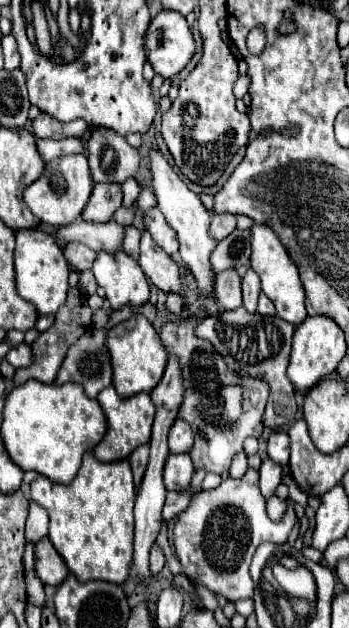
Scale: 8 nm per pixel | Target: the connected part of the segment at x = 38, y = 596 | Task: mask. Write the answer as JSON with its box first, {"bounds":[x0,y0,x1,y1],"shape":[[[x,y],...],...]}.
{"bounds":[26,572,44,606],"shape":[[[26,572],[26,586],[28,586],[28,602],[44,606],[44,584],[36,576],[36,572]]]}

